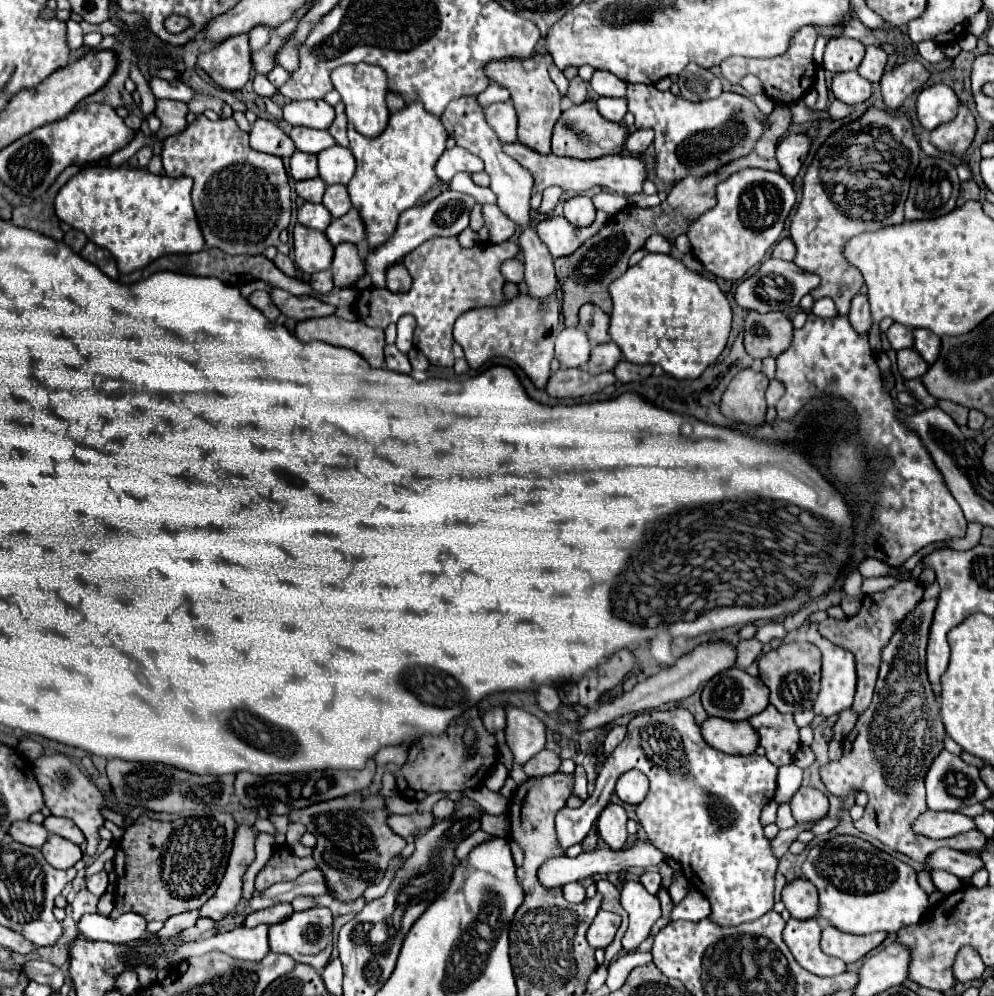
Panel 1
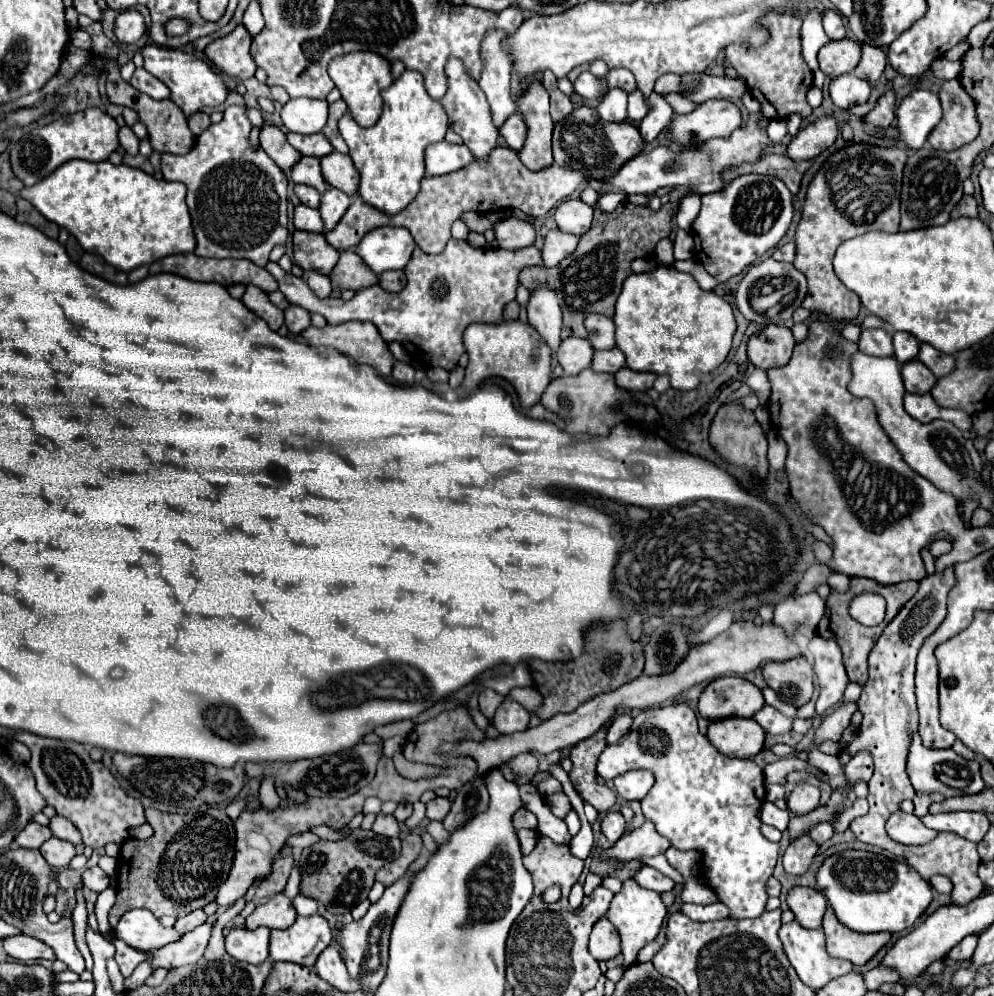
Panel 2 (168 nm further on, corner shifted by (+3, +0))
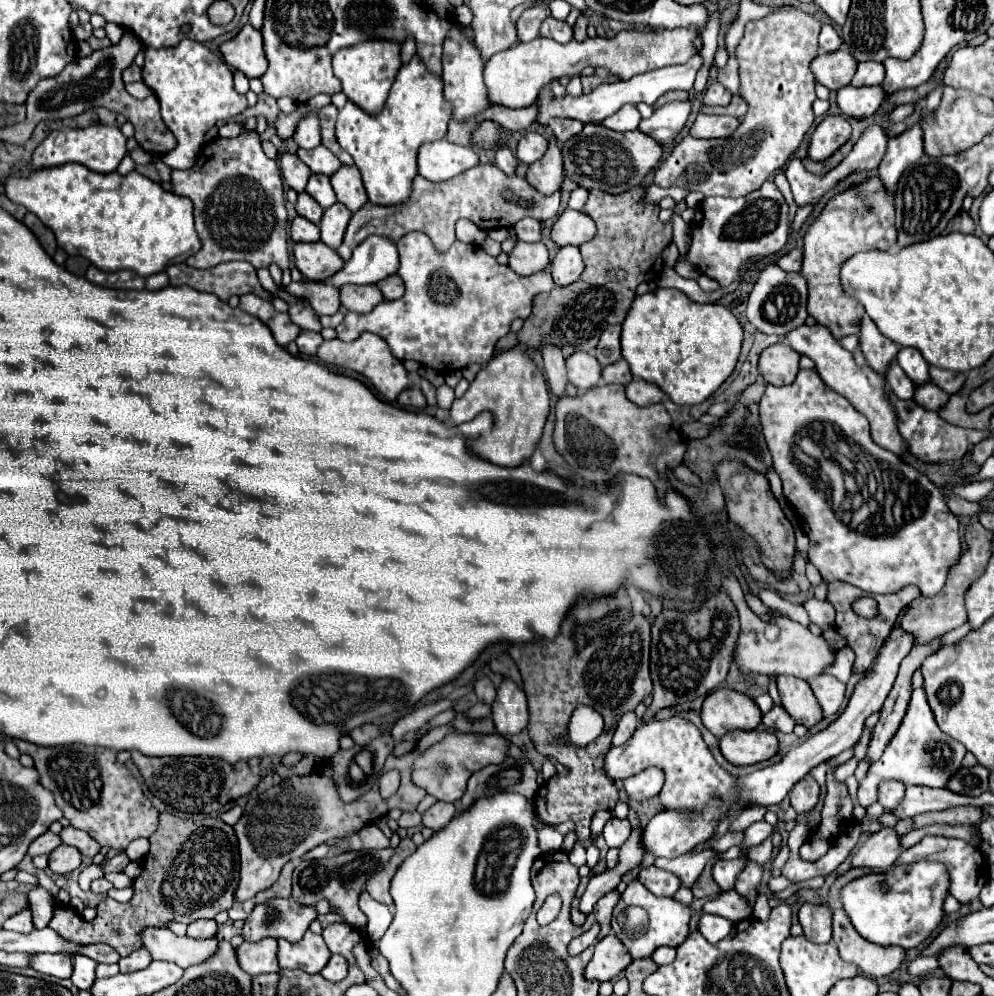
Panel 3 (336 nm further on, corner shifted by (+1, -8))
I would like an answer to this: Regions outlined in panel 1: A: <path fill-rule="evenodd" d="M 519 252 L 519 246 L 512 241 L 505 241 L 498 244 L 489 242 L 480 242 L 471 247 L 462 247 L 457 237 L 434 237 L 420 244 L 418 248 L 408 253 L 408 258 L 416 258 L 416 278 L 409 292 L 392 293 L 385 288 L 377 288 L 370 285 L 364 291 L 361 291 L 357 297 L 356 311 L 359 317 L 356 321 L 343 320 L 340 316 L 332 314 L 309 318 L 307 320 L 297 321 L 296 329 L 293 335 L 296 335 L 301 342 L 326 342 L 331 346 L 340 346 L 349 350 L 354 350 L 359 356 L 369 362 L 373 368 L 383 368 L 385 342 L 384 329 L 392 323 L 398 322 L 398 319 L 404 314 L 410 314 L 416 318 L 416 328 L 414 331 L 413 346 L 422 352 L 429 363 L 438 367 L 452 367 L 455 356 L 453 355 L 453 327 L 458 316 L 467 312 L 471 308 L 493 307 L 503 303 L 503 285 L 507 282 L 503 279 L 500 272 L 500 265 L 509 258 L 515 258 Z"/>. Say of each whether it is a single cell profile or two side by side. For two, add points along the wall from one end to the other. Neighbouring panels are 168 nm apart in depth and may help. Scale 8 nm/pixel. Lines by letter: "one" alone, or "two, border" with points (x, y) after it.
A: two, border (358, 319), (371, 327), (383, 329)

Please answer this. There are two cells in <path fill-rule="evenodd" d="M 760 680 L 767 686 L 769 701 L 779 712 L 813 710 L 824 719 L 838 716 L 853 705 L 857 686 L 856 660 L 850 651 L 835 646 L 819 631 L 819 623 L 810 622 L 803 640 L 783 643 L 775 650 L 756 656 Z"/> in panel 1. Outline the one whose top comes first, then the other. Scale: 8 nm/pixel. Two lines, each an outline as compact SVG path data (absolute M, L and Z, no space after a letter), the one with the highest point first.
M809 623L804 640L817 646L822 654L821 687L813 706L814 715L824 719L838 716L840 712L848 710L853 705L857 686L856 660L850 651L835 646L833 642L824 638L819 631L819 623Z
M803 640L783 643L775 650L756 656L760 671L760 680L767 686L769 701L779 712L792 713L813 710L821 687L821 660L820 649L814 644Z

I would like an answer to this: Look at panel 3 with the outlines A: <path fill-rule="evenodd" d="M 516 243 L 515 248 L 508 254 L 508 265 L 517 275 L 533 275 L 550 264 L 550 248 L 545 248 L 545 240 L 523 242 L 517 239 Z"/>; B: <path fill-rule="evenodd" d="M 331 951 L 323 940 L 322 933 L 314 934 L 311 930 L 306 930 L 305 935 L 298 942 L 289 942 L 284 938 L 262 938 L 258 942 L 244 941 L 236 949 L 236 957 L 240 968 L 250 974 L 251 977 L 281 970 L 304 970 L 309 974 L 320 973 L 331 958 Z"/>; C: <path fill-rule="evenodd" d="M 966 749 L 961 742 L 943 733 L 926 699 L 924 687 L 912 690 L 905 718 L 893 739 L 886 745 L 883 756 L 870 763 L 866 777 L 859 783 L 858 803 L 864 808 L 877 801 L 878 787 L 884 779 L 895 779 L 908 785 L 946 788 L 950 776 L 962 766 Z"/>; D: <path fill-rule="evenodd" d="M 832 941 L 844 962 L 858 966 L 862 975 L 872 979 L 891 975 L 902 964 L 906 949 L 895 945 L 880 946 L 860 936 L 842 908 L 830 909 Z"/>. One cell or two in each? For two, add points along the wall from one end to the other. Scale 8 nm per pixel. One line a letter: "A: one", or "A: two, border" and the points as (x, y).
A: one
B: two, border (278, 939), (276, 958), (280, 970)
C: one
D: one

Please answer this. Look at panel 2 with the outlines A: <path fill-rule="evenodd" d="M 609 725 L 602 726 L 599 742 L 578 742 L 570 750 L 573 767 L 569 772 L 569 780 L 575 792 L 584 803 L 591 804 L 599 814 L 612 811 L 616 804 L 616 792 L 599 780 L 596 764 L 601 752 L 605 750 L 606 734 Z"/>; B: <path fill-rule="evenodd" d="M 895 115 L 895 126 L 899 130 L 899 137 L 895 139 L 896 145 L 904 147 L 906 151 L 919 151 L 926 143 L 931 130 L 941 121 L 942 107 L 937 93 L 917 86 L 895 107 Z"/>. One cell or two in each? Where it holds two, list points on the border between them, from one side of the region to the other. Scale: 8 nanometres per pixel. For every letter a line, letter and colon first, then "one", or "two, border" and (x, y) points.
A: one
B: one

